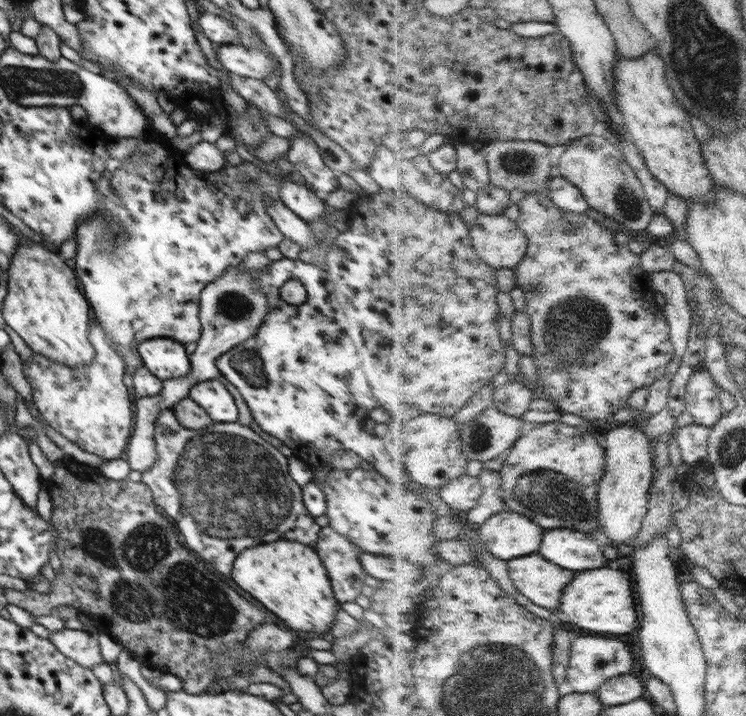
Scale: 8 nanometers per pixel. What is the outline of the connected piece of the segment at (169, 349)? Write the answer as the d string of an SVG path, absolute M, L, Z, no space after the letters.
M151 338L140 342L137 350L143 366L160 380L180 378L190 372L190 359L182 343L168 338Z

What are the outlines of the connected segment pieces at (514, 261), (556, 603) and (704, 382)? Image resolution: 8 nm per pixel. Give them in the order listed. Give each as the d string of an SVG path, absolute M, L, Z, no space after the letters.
M484 212L478 217L478 222L471 226L471 234L476 250L488 264L499 268L511 268L516 270L520 263L527 258L531 242L517 219L512 220L506 214L493 215Z
M542 552L521 556L509 561L515 586L536 605L560 611L564 590L574 582L576 572L562 568Z
M702 364L688 383L687 411L702 426L716 426L726 412L722 408L720 391L712 372Z

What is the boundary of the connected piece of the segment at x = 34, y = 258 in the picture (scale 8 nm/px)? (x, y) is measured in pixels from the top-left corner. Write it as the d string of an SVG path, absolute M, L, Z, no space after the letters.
M26 237L20 239L11 256L7 283L7 295L1 310L5 324L12 327L34 353L41 354L52 362L68 368L92 364L95 350L88 336L88 318L92 308L85 297L86 294L78 287L78 278L74 270L64 263L61 255Z

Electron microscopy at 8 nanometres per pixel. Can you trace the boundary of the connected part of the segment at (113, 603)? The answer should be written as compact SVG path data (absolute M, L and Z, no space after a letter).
M94 472L94 480L84 480L84 484L80 484L80 492L74 490L72 492L72 484L68 484L70 480L60 480L56 484L50 484L51 500L53 501L53 509L51 516L51 523L57 530L57 555L59 556L62 566L60 572L56 573L56 578L50 583L50 594L41 595L40 592L33 591L32 588L26 588L25 592L18 592L12 589L4 588L4 596L8 600L8 604L18 605L19 608L27 610L34 614L49 614L52 610L58 607L70 606L78 610L80 613L86 613L92 620L93 624L98 629L110 635L118 643L124 647L133 651L133 654L137 657L137 660L141 662L142 666L146 668L155 668L160 672L166 672L173 674L180 678L183 682L183 689L189 693L204 693L206 688L211 682L216 680L217 672L213 670L212 654L217 654L218 651L234 650L237 646L241 646L244 641L247 641L250 632L258 626L270 622L274 624L274 618L266 612L266 609L260 608L260 606L254 606L250 604L246 598L236 594L232 587L226 584L226 580L222 578L222 575L218 574L208 562L202 562L200 558L196 558L194 554L190 554L190 550L184 548L184 543L180 538L180 534L177 532L175 521L164 514L153 501L152 491L148 488L148 485L144 483L132 482L128 478L124 480L112 480L106 478L102 473L96 474Z

